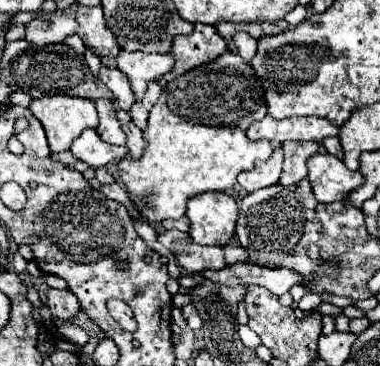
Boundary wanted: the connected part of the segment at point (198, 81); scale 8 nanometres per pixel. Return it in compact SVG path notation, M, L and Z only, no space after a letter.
M226 52L214 62L194 68L184 76L180 76L178 80L172 80L170 84L162 90L156 106L150 110L148 128L144 130L144 138L148 140L148 146L144 148L142 156L140 158L126 156L118 164L118 176L124 190L134 202L140 198L140 214L150 224L158 224L166 218L176 220L184 216L186 202L196 194L208 190L218 190L218 192L230 190L240 172L254 168L258 160L268 160L274 150L274 146L268 140L252 142L246 138L244 130L252 122L262 120L266 116L266 104L264 104L264 92L258 84L258 78L254 76L254 70L238 54Z

